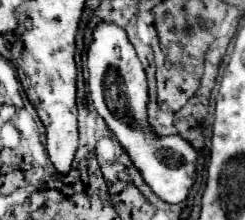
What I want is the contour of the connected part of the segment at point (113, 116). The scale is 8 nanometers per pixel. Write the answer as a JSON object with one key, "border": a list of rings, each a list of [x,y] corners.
{"border":[[[101,22],[95,28],[93,44],[87,52],[89,66],[89,94],[95,110],[107,122],[109,130],[123,146],[133,166],[139,170],[149,188],[167,204],[179,204],[187,198],[195,180],[197,152],[181,136],[157,136],[147,120],[147,76],[135,54],[135,48],[127,40],[123,28],[111,22]]]}

